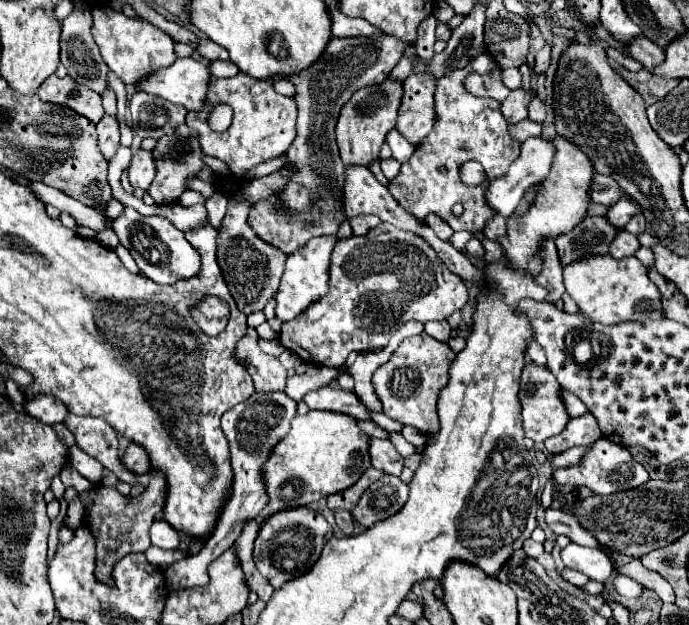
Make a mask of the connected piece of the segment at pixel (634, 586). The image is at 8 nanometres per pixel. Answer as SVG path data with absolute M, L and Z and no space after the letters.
M618 575L618 577L614 579L614 587L616 587L616 591L618 591L622 597L626 597L626 599L638 597L640 591L642 591L642 585L638 585L636 581L632 581L632 579L626 577L626 575Z

